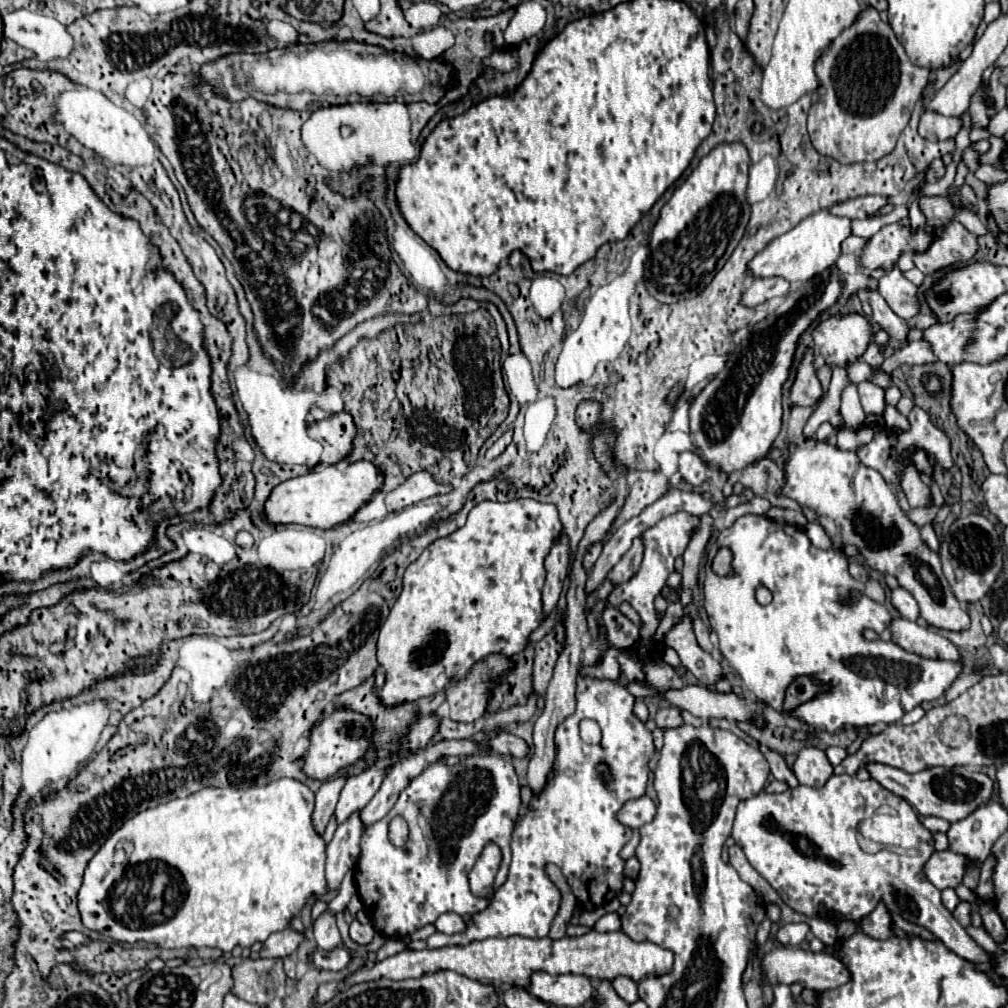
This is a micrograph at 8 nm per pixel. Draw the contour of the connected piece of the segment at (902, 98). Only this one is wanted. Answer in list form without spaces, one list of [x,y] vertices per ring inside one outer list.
[[[871,6],[819,56],[815,74],[825,92],[809,108],[807,130],[815,150],[841,164],[873,162],[889,154],[929,80],[929,70],[909,62],[891,26]]]

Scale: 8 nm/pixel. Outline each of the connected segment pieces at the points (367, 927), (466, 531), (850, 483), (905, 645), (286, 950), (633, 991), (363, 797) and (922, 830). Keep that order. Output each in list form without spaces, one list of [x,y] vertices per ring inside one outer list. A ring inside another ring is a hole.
[[[353,920],[349,926],[349,938],[357,944],[369,944],[375,936],[373,924],[361,924],[359,920]]]
[[[517,498],[511,502],[485,500],[475,504],[465,526],[431,542],[423,554],[407,566],[401,596],[379,632],[377,658],[387,672],[381,690],[383,704],[395,706],[405,700],[415,702],[423,696],[441,692],[451,680],[463,678],[471,664],[489,654],[499,652],[513,656],[523,652],[531,632],[545,620],[541,602],[541,588],[545,582],[543,560],[561,530],[563,524],[553,504],[531,498]]]
[[[803,438],[787,456],[783,472],[785,484],[781,486],[781,496],[811,508],[835,550],[841,550],[841,544],[855,546],[871,570],[895,576],[899,586],[915,596],[927,624],[955,632],[969,626],[967,612],[955,600],[941,572],[939,556],[921,540],[919,528],[901,510],[891,484],[877,470],[863,466],[851,450],[841,450],[825,440]]]
[[[893,618],[889,624],[891,642],[899,644],[907,652],[915,652],[923,658],[941,658],[941,660],[959,660],[955,644],[939,636],[929,628],[921,628],[911,620]]]
[[[285,928],[283,932],[273,932],[261,948],[261,958],[283,958],[283,956],[291,956],[297,946],[303,942],[303,932],[297,932],[293,928]]]
[[[617,976],[613,982],[613,988],[617,990],[617,994],[625,1000],[625,1002],[635,1002],[639,998],[637,994],[637,984],[633,980],[627,980],[627,976]]]
[[[389,758],[389,760],[377,760],[373,768],[361,772],[359,776],[355,778],[349,778],[341,790],[341,796],[339,796],[339,802],[335,806],[335,818],[337,818],[337,824],[345,822],[351,814],[359,812],[361,808],[367,806],[367,802],[375,796],[375,792],[379,790],[383,778],[385,778],[385,772],[383,768],[387,768],[389,764],[393,764],[395,758]]]
[[[833,774],[821,788],[797,786],[781,794],[759,792],[749,800],[739,802],[733,822],[733,838],[735,844],[743,848],[749,864],[779,892],[787,906],[809,918],[817,918],[817,908],[821,902],[831,912],[839,912],[845,918],[839,924],[839,940],[847,940],[855,932],[857,922],[873,912],[873,908],[883,900],[893,914],[931,930],[937,940],[941,940],[955,954],[975,962],[979,970],[991,972],[991,956],[967,936],[963,926],[941,904],[941,892],[923,876],[923,864],[935,852],[933,834],[921,824],[915,808],[911,808],[907,800],[887,792],[887,788],[883,788],[877,780],[857,780],[847,774]],[[857,826],[861,826],[861,834],[867,840],[881,844],[879,852],[867,854],[861,850],[857,842]]]

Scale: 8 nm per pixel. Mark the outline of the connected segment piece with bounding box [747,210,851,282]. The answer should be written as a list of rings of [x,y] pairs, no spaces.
[[[819,210],[805,220],[801,220],[791,232],[785,232],[783,236],[771,240],[763,252],[759,252],[749,264],[747,264],[747,276],[751,278],[771,278],[781,276],[787,282],[799,282],[809,280],[815,274],[821,274],[825,268],[831,268],[837,256],[841,254],[841,242],[851,234],[851,220],[833,216],[829,210]]]

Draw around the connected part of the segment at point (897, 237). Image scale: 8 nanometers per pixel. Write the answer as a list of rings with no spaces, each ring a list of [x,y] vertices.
[[[887,224],[883,226],[863,250],[863,268],[875,270],[879,266],[891,270],[897,258],[905,252],[923,252],[929,248],[933,240],[933,226],[923,226],[915,234],[911,234],[909,226]]]

